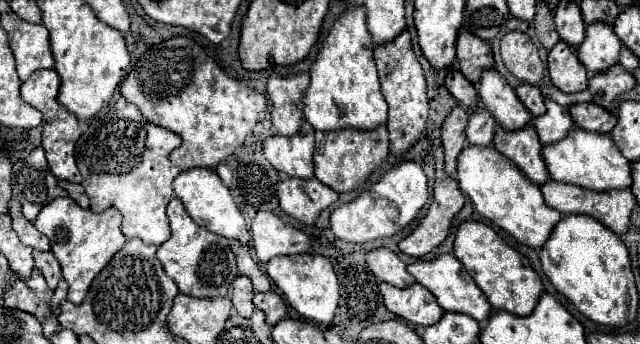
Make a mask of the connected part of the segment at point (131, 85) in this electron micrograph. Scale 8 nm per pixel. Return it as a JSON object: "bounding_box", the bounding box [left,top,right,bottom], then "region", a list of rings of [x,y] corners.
{"bounding_box":[121,36,267,172],"region":[[[185,36],[165,40],[159,46],[149,48],[123,80],[121,96],[127,102],[135,104],[145,120],[163,126],[183,138],[183,144],[170,154],[173,166],[177,166],[181,172],[191,168],[217,168],[217,164],[233,156],[235,148],[241,146],[247,136],[251,136],[253,126],[259,122],[259,116],[267,110],[267,100],[259,92],[239,86],[217,66],[211,56],[207,56],[207,52],[195,40]]]}

